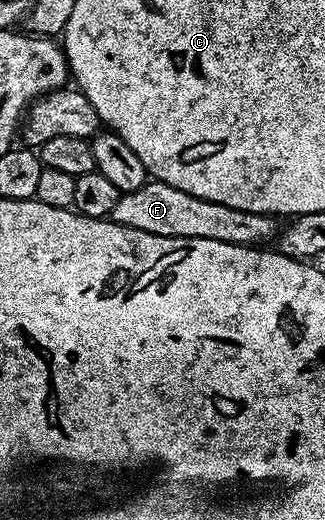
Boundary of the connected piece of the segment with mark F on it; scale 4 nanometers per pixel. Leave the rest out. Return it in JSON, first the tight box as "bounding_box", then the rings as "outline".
{"bounding_box":[110,181,273,247],"outline":[[[146,181],[138,189],[123,192],[110,218],[118,225],[142,229],[142,233],[154,233],[162,237],[202,237],[210,241],[237,243],[243,247],[262,245],[266,239],[273,238],[273,216],[230,209],[230,205],[218,205],[155,181]]]}

